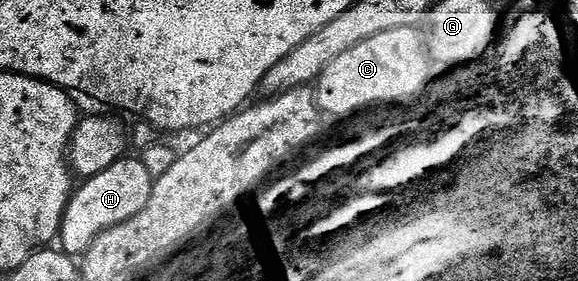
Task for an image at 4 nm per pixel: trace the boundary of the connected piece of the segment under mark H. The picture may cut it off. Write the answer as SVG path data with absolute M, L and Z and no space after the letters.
M126 155L114 167L106 167L106 171L87 178L84 185L73 192L64 212L64 222L60 224L59 244L63 252L73 259L83 258L84 252L110 227L118 227L118 223L126 223L126 219L134 219L146 203L150 203L153 177L148 166L139 156Z

